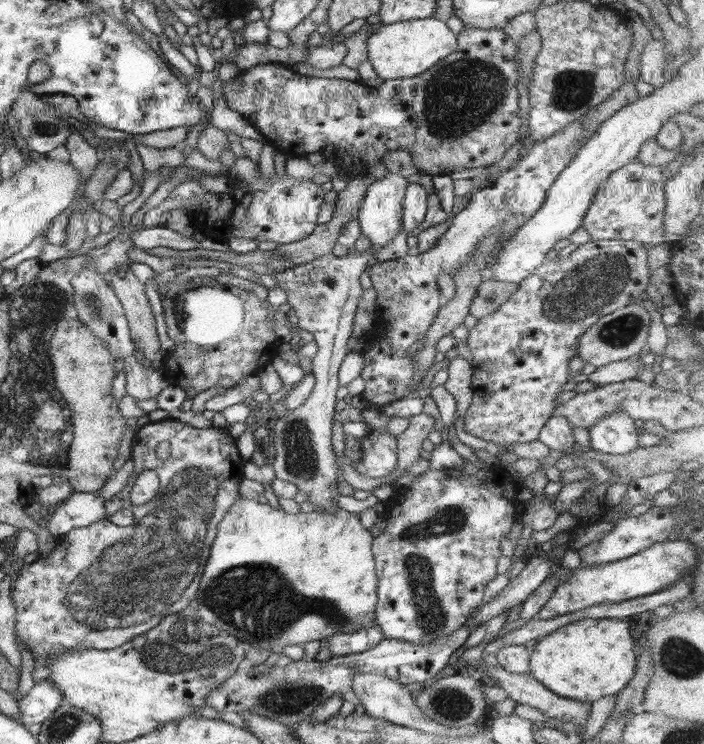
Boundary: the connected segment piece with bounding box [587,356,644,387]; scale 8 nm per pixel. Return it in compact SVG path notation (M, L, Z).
M638 356L630 359L611 362L606 366L597 367L597 369L588 375L590 382L596 386L612 384L628 379L638 378L643 370L643 363Z

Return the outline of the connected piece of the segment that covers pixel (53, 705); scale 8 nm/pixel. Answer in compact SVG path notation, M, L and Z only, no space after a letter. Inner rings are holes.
M42 680L17 702L20 709L19 722L25 727L42 724L62 702L62 693L54 687L54 683Z

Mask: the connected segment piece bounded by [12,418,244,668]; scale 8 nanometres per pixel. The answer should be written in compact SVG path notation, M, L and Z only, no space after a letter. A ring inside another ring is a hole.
M171 418L164 419L159 422L150 422L145 426L140 426L136 432L132 444L131 459L134 460L134 471L130 482L124 486L122 491L118 492L114 498L105 501L105 509L107 517L105 520L95 522L90 526L76 528L66 533L63 538L55 539L56 546L50 552L50 556L46 558L35 555L26 560L19 570L18 579L14 584L14 591L12 597L14 606L16 607L16 622L15 633L17 639L21 640L33 652L33 657L36 663L36 668L46 667L47 662L55 657L58 653L70 649L96 649L108 650L128 642L135 636L144 634L147 630L154 628L158 623L169 614L176 614L183 608L188 607L188 604L195 600L198 594L199 582L201 581L202 569L207 564L209 558L211 545L218 532L219 524L223 521L225 514L229 508L239 499L240 481L242 481L242 458L236 450L236 442L234 438L228 434L227 428L210 426L208 428L196 428ZM168 442L171 445L170 458L166 461L160 461L156 457L156 448L162 443ZM146 470L156 472L160 482L160 489L158 495L154 500L146 504L134 504L130 500L130 489L132 489L132 482Z

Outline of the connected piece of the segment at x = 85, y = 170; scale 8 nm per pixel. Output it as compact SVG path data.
M69 124L71 130L68 140L65 142L69 153L70 161L81 173L83 180L88 180L99 165L99 154L97 148L90 144Z

